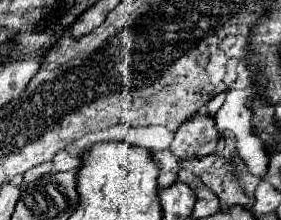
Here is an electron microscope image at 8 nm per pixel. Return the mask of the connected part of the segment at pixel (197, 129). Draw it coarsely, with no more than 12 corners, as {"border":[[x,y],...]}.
{"border":[[210,114],[180,124],[170,152],[180,160],[216,152]]}

